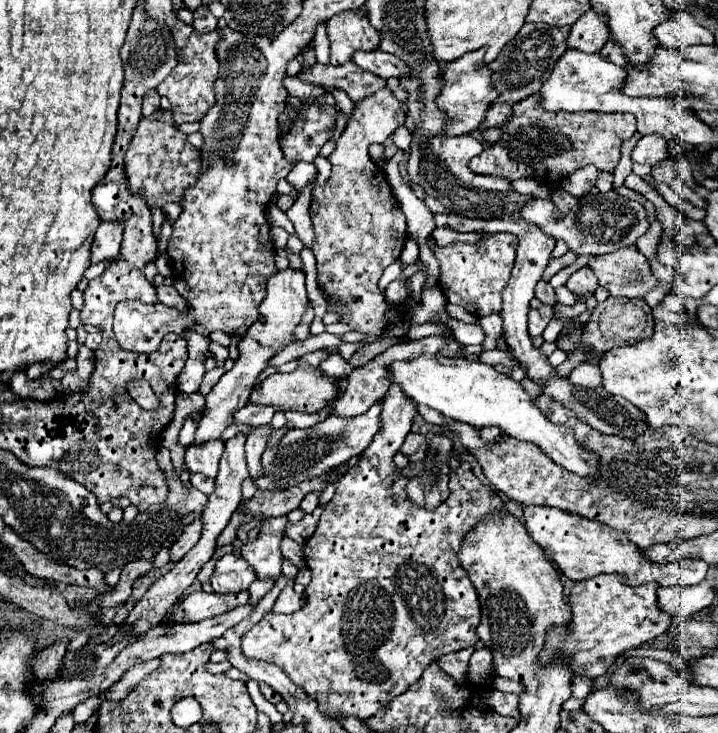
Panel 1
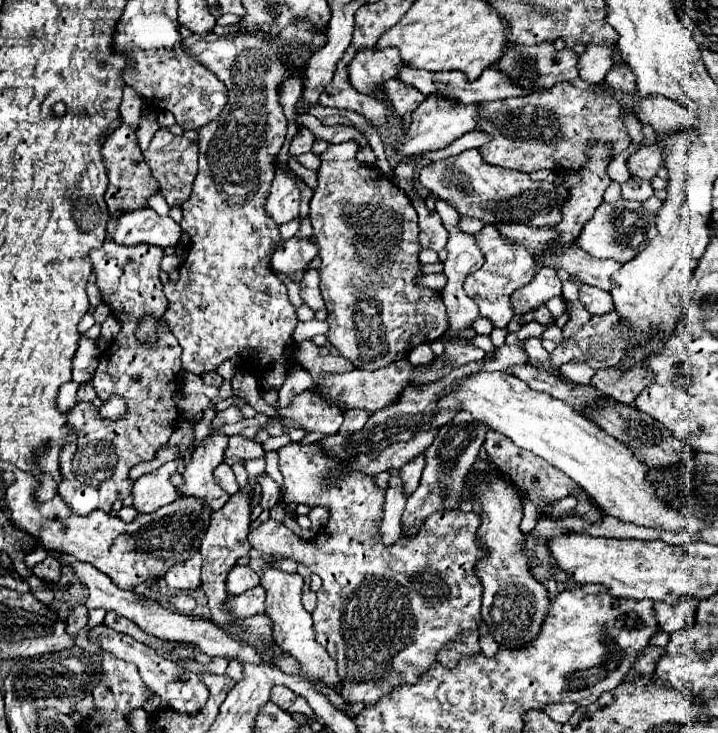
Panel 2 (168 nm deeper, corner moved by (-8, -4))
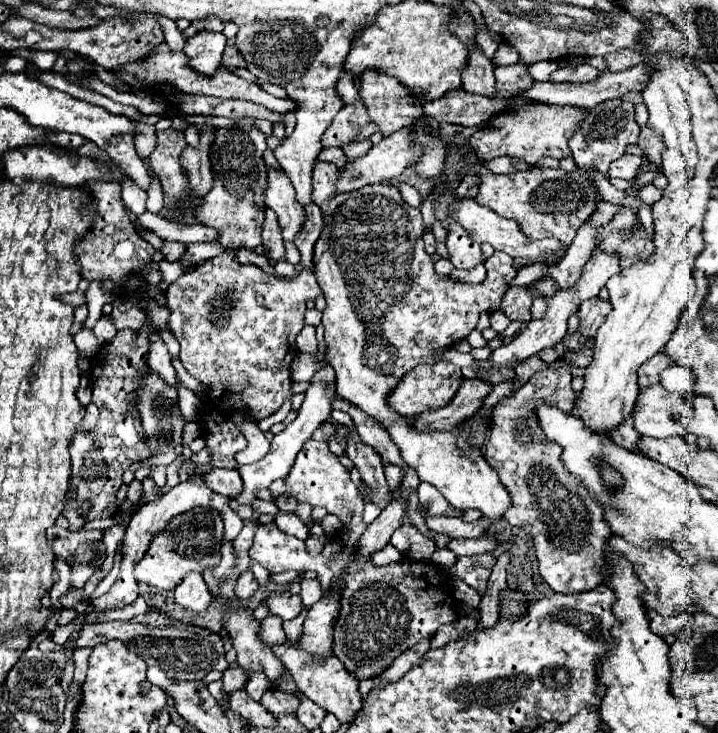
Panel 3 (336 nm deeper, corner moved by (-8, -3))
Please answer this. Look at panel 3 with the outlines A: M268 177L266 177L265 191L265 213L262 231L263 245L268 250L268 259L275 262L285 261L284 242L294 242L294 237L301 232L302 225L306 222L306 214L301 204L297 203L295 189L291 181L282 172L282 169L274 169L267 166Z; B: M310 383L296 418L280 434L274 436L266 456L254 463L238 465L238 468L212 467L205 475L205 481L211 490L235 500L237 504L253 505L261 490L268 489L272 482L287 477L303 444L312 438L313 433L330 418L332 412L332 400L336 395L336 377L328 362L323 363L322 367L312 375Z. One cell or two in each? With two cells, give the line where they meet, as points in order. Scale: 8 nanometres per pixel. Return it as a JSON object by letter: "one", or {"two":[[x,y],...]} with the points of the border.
{"A":{"two":[[266,208],[270,207],[274,211],[283,242]]},"B":{"two":[[236,468],[242,479],[242,488],[232,498]]}}

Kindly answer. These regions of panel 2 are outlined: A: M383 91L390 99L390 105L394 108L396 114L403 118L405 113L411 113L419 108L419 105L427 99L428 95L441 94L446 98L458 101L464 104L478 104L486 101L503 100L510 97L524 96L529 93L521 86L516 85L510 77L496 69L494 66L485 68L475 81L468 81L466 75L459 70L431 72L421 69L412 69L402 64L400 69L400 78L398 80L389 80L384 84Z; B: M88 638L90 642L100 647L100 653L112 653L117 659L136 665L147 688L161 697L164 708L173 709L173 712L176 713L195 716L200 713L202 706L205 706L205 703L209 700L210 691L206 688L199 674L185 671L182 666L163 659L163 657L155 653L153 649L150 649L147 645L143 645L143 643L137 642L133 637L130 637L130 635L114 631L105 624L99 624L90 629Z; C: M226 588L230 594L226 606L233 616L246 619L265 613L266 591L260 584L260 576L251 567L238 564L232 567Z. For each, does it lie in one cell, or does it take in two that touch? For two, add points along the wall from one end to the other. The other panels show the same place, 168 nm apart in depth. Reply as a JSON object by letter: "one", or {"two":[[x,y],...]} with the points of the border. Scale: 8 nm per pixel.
{"A":{"two":[[397,80],[415,86],[426,96]]},"B":"one","C":{"two":[[260,584],[245,590],[230,596]]}}

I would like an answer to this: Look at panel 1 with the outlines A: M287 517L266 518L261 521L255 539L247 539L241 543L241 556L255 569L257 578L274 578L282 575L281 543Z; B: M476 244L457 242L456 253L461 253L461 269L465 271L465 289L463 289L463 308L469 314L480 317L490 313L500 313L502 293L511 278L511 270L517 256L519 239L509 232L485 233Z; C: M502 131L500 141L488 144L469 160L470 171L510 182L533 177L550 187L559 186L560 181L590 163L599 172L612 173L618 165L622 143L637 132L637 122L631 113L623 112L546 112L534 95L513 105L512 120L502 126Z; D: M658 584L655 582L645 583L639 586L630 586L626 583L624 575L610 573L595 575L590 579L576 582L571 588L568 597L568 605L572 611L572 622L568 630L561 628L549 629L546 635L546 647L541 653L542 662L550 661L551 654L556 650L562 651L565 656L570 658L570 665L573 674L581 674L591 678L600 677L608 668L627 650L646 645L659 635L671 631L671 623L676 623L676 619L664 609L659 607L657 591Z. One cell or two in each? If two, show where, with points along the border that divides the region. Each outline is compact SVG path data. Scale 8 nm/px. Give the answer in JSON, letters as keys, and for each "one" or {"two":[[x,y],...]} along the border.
{"A":"one","B":"one","C":"one","D":"one"}

